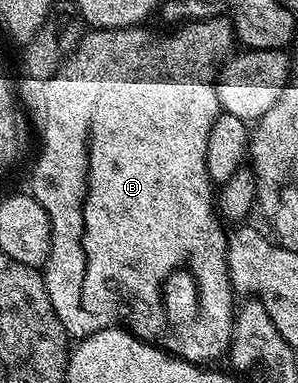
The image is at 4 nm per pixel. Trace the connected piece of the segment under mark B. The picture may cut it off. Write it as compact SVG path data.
M223 16L184 22L176 25L172 34L154 34L143 29L147 28L129 26L125 30L92 29L84 33L81 44L77 44L75 51L63 61L61 69L42 83L43 151L35 162L35 175L29 187L51 221L51 251L42 275L47 282L53 308L72 339L82 340L102 330L126 328L136 338L150 342L185 362L211 364L214 358L222 354L224 357L231 349L237 295L231 288L227 271L229 234L217 213L217 194L205 168L205 144L209 140L209 128L213 128L213 120L217 120L221 112L215 87L217 75L232 57L237 39L230 21Z

